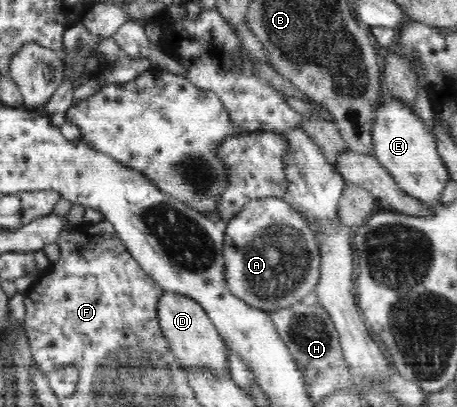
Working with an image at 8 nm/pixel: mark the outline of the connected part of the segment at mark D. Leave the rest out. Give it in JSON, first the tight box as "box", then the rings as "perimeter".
{"box":[158,290,232,380],"perimeter":[[[162,290],[158,320],[167,340],[166,345],[174,353],[175,362],[184,370],[185,375],[192,376],[194,372],[200,372],[214,376],[215,380],[232,380],[227,344],[196,301]]]}

